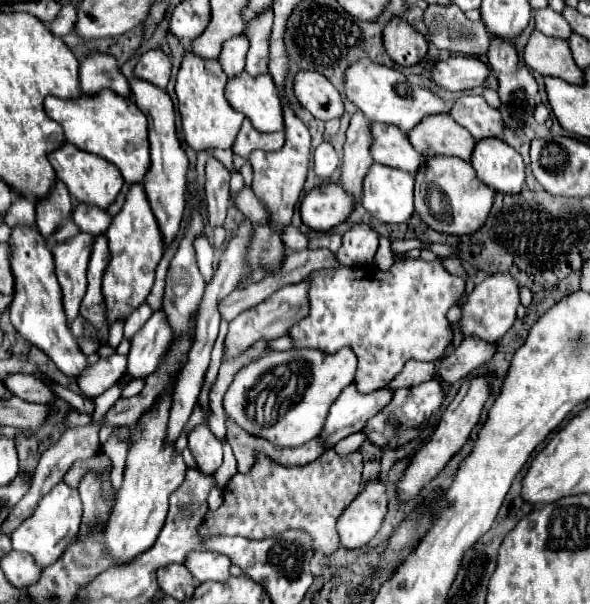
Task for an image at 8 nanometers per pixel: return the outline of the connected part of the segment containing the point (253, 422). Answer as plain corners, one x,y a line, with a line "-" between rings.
297,347
273,351
235,375
223,397
223,407
225,413
251,435
265,437
279,447
303,445
321,433
329,407
341,389
353,383
355,369
357,355
353,355
351,347
343,347
333,355

